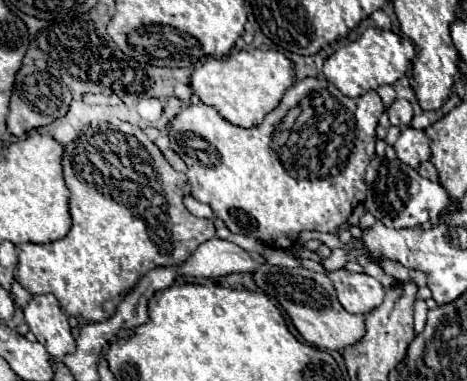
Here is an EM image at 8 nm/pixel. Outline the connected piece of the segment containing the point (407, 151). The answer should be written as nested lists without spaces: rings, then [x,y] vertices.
[[[406,128],[400,134],[400,138],[396,140],[394,150],[396,150],[398,160],[412,166],[414,170],[418,170],[420,162],[426,162],[432,156],[432,150],[428,146],[428,140],[426,140],[424,132],[416,130],[416,128]]]

